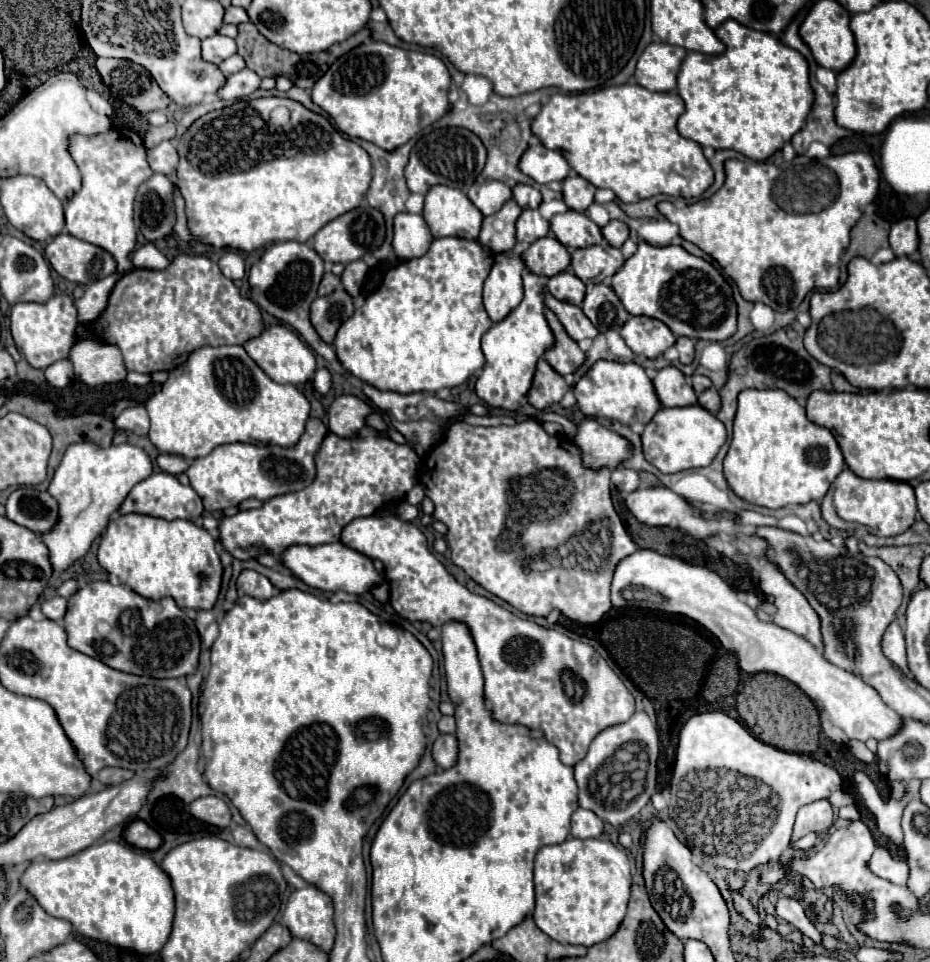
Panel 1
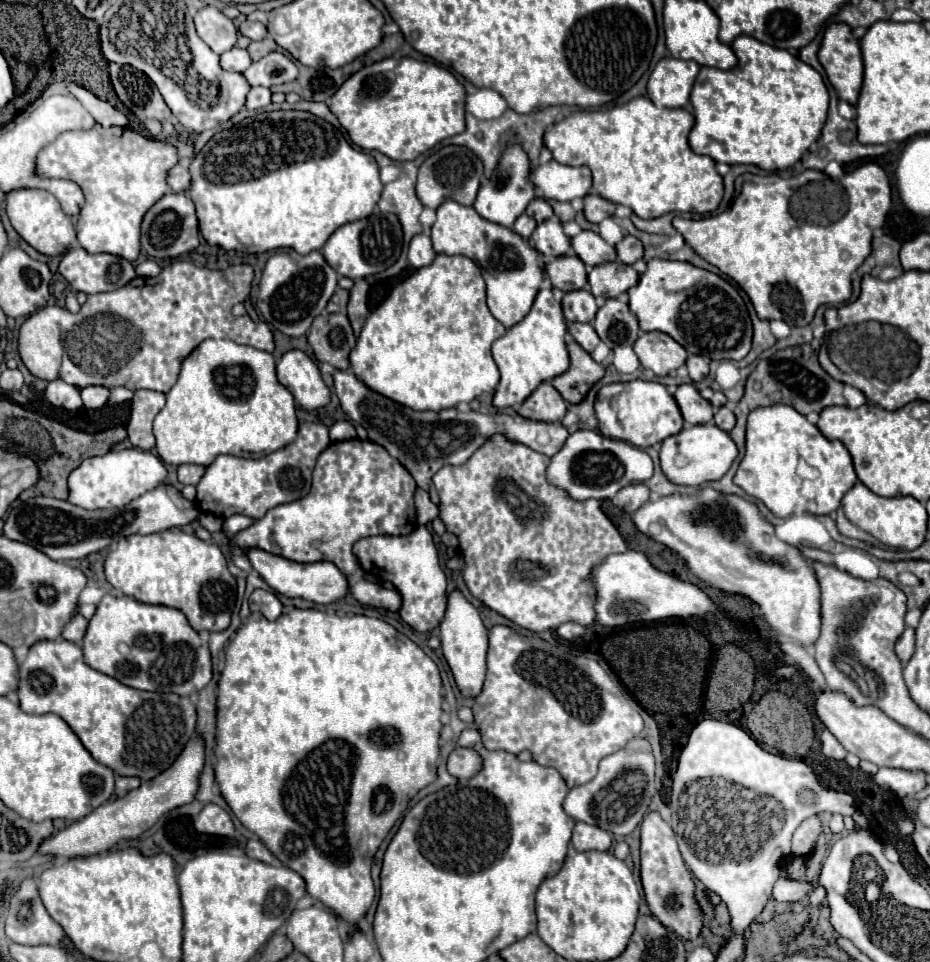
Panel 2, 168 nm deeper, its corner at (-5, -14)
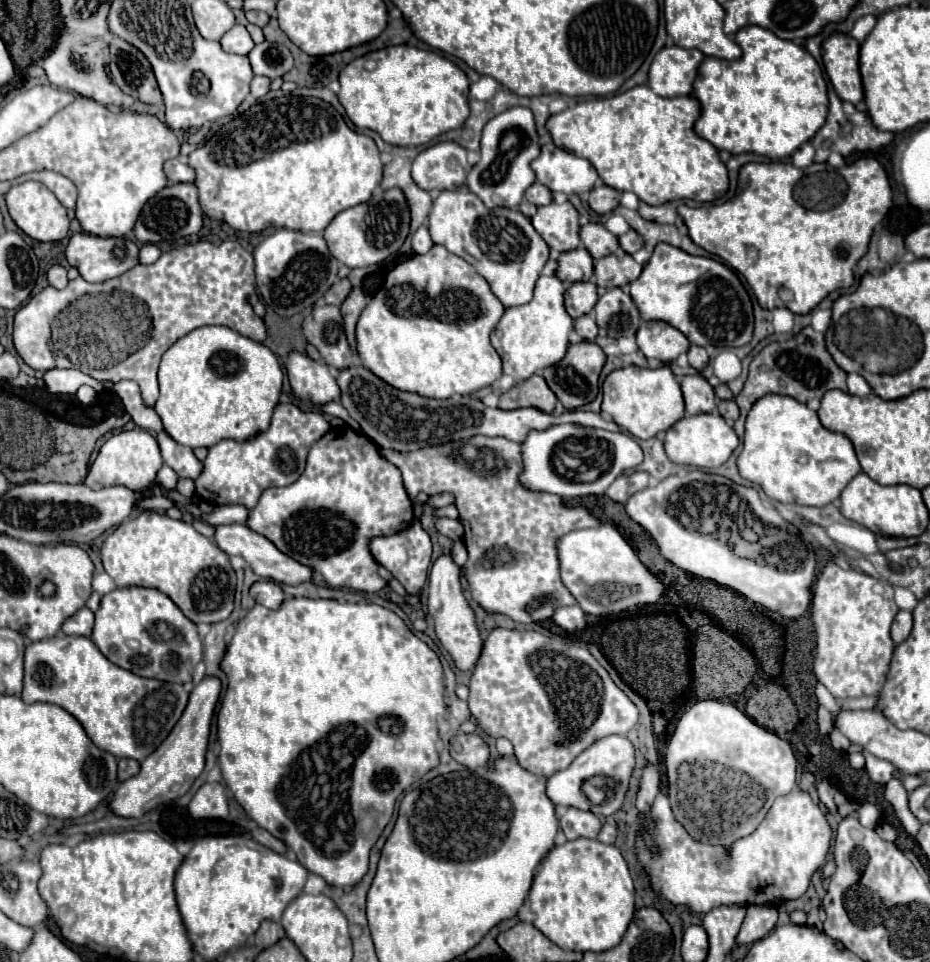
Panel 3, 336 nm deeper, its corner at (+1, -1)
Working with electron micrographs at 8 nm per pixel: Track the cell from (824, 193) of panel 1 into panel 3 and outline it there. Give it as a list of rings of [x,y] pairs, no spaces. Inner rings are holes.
[[[862,157],[858,159],[856,163],[852,165],[844,165],[840,169],[828,165],[828,163],[814,163],[806,169],[798,169],[794,167],[792,163],[748,163],[740,169],[740,191],[736,193],[734,199],[722,203],[722,205],[710,205],[710,207],[686,207],[686,205],[680,205],[678,207],[678,213],[680,217],[684,219],[688,231],[690,231],[690,239],[706,249],[708,253],[712,255],[718,255],[726,265],[730,265],[732,269],[736,269],[740,275],[744,275],[744,279],[748,281],[748,285],[752,287],[758,303],[762,309],[776,309],[776,307],[786,307],[790,309],[792,313],[798,313],[798,315],[806,315],[810,313],[828,293],[836,291],[836,289],[846,289],[854,283],[854,265],[866,255],[868,251],[868,243],[870,243],[870,237],[874,233],[874,227],[886,217],[888,209],[892,207],[892,189],[890,189],[890,197],[888,197],[888,189],[890,189],[890,183],[888,183],[888,177],[886,177],[886,171],[882,169],[882,165],[872,159],[872,157]]]

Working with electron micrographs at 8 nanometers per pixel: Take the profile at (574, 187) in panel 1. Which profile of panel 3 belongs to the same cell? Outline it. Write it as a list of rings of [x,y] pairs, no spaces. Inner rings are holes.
[[[596,185],[592,191],[590,191],[590,199],[588,199],[588,205],[604,215],[604,213],[610,213],[614,211],[618,205],[620,205],[620,191],[608,187],[608,185]]]

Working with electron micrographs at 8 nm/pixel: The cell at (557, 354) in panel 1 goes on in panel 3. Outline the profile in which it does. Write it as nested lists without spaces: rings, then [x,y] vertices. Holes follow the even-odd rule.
[[[580,341],[576,345],[570,345],[568,353],[564,355],[562,361],[558,361],[554,367],[548,367],[542,371],[542,377],[546,379],[548,387],[552,389],[552,393],[560,399],[560,403],[564,405],[566,411],[574,411],[590,401],[596,399],[598,395],[598,377],[600,377],[600,371],[606,363],[606,353],[592,341]]]

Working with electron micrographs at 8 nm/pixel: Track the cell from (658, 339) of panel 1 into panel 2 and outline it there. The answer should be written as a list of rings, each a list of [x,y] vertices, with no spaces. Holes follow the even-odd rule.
[[[642,332],[634,352],[640,364],[656,376],[666,376],[686,362],[686,350],[664,332]]]

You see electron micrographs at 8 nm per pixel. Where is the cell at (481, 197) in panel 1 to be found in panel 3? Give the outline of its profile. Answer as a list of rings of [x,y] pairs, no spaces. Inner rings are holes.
[[[512,107],[482,129],[482,159],[468,173],[468,189],[476,193],[486,207],[510,207],[516,209],[524,197],[524,191],[536,181],[530,163],[538,157],[540,143],[534,125],[534,115],[528,107]]]

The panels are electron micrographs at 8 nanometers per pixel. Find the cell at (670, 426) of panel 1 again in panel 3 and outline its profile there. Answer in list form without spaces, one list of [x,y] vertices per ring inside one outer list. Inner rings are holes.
[[[700,413],[700,415],[684,415],[676,425],[666,431],[664,449],[670,461],[680,465],[692,465],[700,469],[714,469],[728,461],[732,451],[738,447],[738,437],[734,429],[722,419],[718,413]]]

